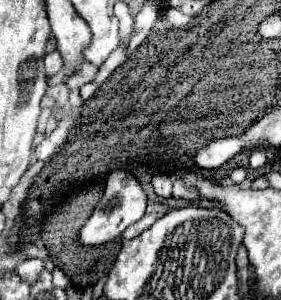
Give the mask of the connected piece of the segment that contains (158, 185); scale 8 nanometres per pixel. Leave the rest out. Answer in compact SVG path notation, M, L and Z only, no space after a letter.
M153 174L151 186L153 186L153 190L155 190L157 196L171 198L171 186L173 186L171 176L167 176L167 174Z

